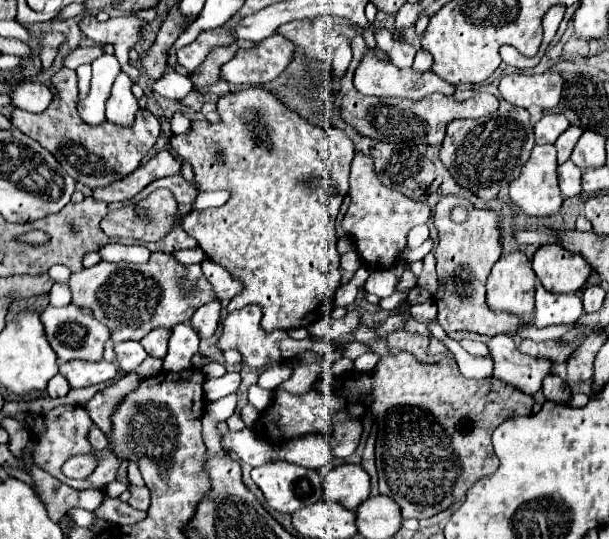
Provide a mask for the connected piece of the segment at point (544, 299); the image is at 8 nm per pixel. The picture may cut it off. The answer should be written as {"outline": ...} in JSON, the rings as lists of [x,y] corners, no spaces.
{"outline":[[[537,285],[535,291],[535,325],[569,325],[575,323],[583,313],[581,297],[575,293],[569,295],[555,295],[545,291],[543,285]]]}

